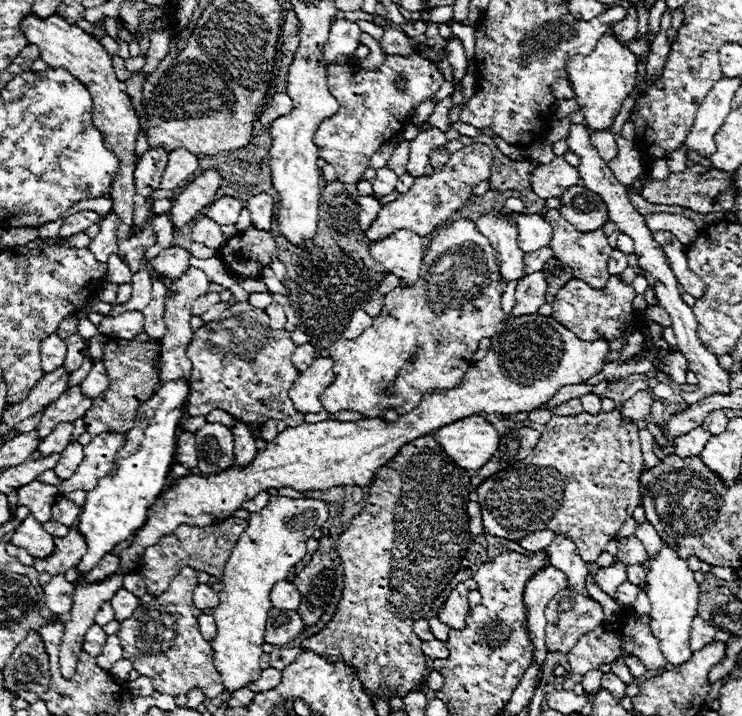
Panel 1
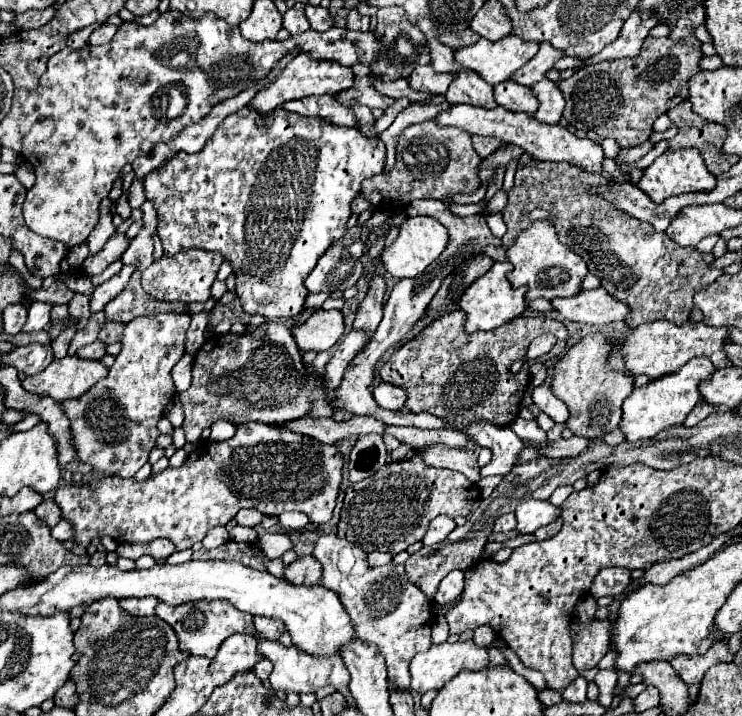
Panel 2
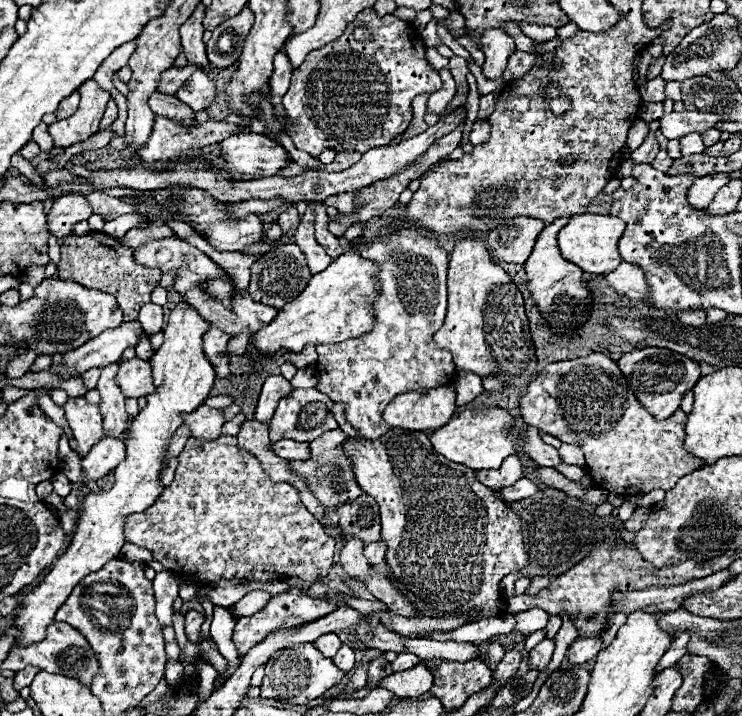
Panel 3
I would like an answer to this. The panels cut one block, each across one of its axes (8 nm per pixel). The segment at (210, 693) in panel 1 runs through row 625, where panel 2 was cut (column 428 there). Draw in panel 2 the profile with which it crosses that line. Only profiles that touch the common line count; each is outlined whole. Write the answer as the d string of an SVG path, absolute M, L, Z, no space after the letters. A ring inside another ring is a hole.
M434 120L408 126L396 148L396 166L388 174L378 174L362 182L362 192L376 206L406 206L418 198L442 200L458 192L474 192L480 188L478 162L482 158L474 152L470 134L458 128L438 128Z

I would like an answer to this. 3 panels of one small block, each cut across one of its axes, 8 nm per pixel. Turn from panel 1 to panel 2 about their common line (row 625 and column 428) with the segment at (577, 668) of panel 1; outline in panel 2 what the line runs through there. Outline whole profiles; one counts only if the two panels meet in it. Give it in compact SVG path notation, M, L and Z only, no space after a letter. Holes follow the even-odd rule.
M322 534L314 546L312 556L324 568L320 584L340 596L356 626L356 636L380 650L380 654L386 658L390 684L396 686L398 692L408 692L408 664L412 656L416 656L418 652L426 652L432 646L432 602L406 578L402 564L370 568L366 562L366 552L362 548L358 550L348 540L340 540L336 534Z

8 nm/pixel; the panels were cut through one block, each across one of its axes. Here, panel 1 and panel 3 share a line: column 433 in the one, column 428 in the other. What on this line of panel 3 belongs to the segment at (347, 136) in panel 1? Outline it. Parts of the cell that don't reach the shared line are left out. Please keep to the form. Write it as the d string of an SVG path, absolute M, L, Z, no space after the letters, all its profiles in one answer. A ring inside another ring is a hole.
M372 8L362 10L338 40L328 42L320 50L312 50L294 70L290 88L282 102L288 116L288 136L294 146L316 158L328 148L336 152L366 152L366 148L386 146L396 136L404 134L412 120L412 100L420 94L430 96L444 86L438 72L428 64L424 50L426 46L410 22L398 20L392 14L378 18ZM358 26L366 26L372 32L372 40L367 43L354 40L352 32Z

